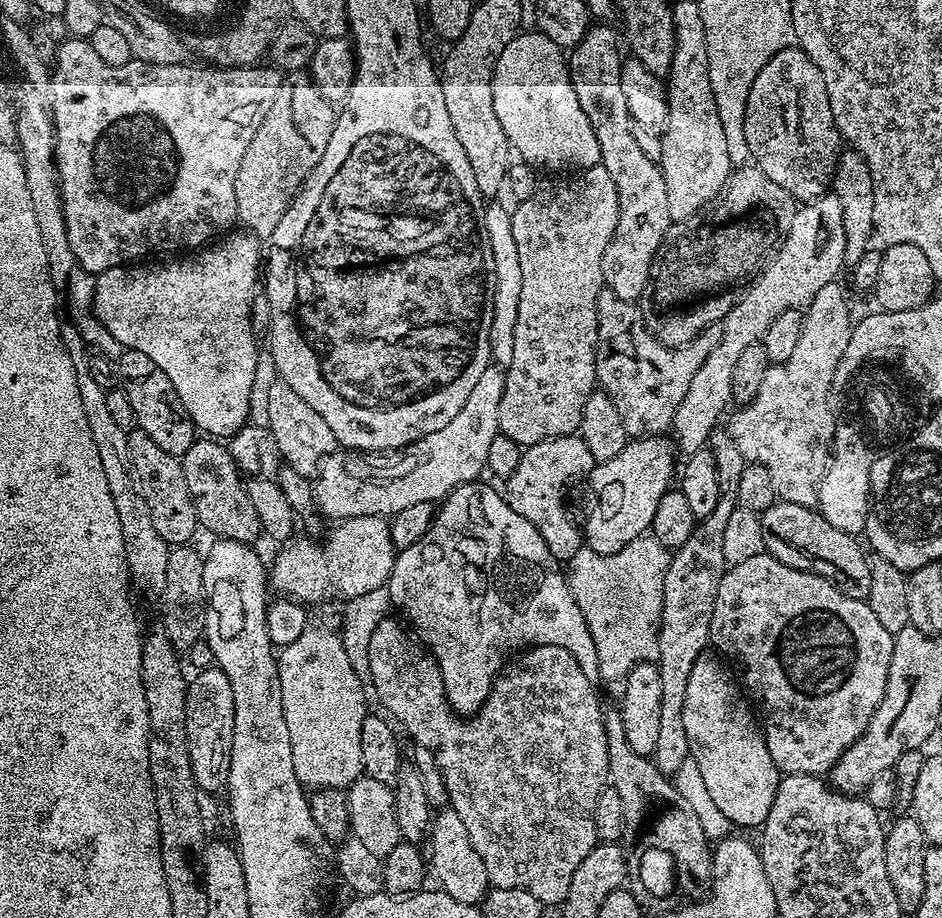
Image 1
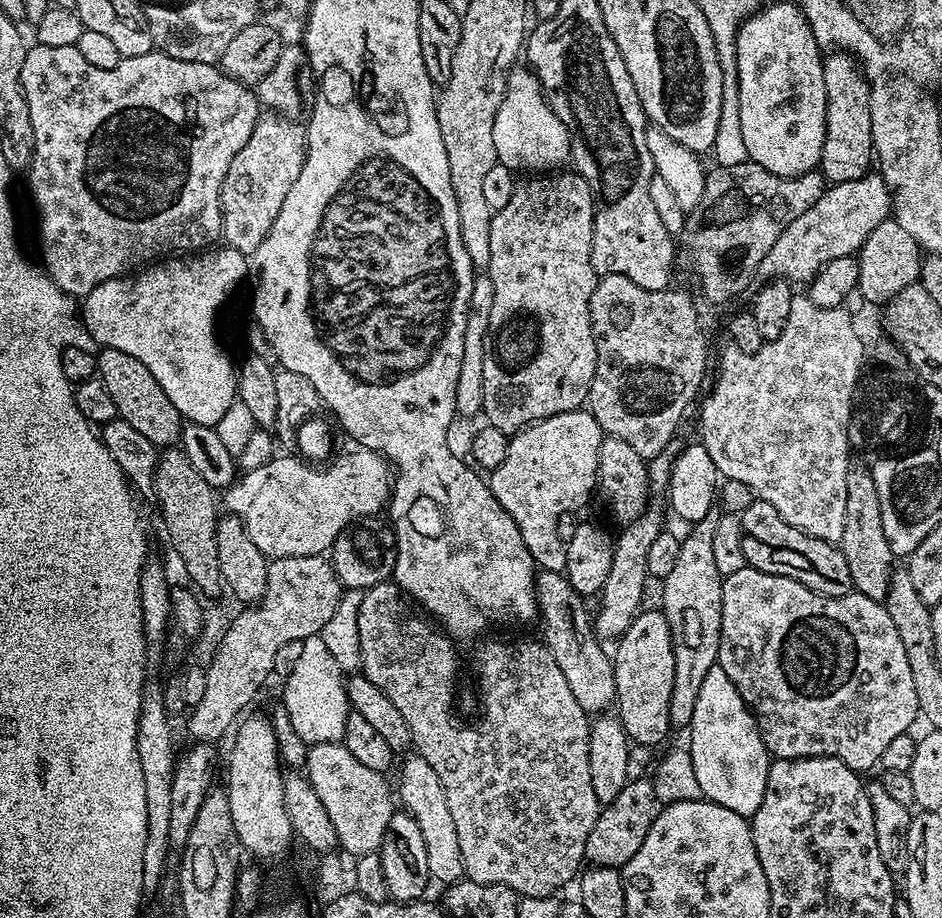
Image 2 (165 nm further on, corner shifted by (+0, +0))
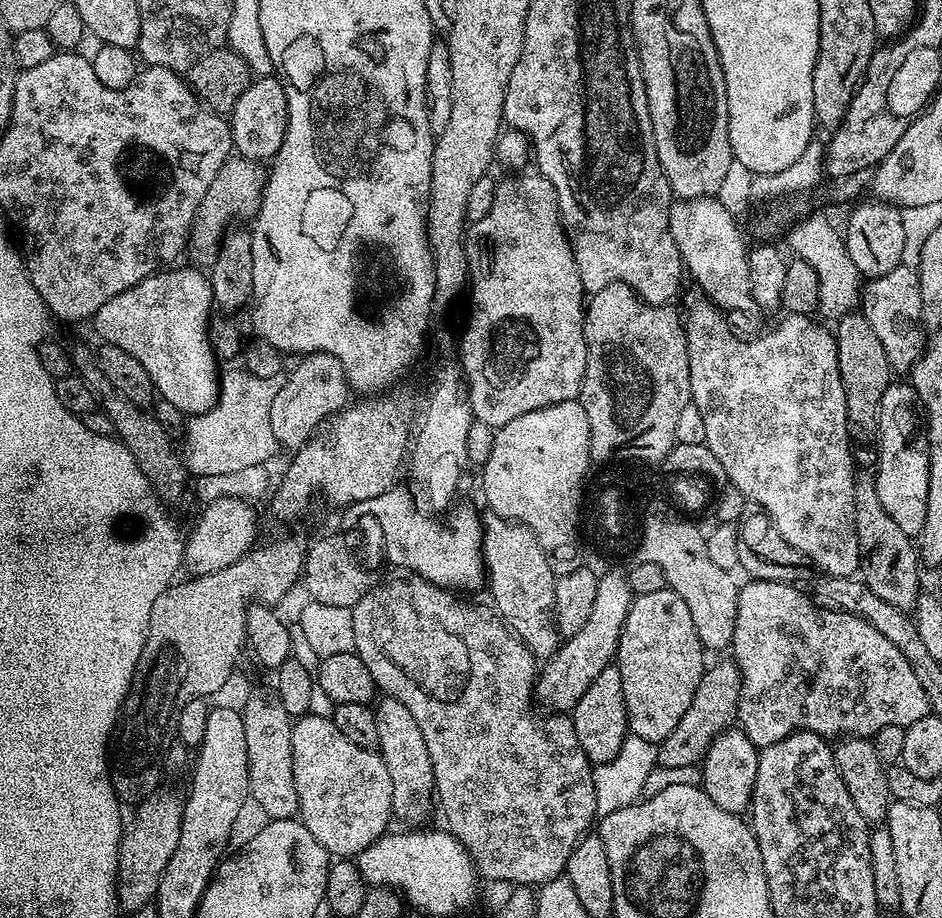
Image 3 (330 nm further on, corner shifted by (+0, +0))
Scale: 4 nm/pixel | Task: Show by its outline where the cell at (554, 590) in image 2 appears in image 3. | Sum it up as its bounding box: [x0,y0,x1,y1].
[482,514,558,654]

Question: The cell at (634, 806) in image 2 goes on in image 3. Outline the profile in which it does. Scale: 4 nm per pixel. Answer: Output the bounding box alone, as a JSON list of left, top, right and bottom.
[657,658,742,768]

